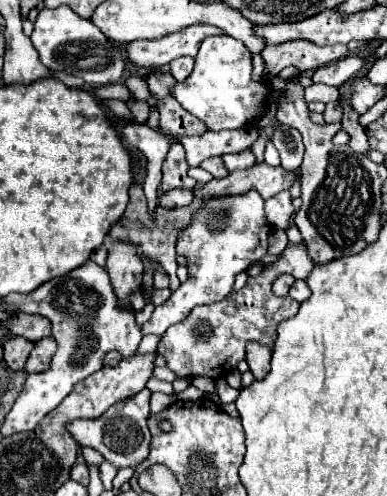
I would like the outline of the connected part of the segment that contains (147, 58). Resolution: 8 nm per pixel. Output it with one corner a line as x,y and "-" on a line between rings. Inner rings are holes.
189,25
177,33
165,35
153,41
133,41
127,45
127,55
133,65
139,67
161,67
177,57
195,57
199,45
209,35
219,35
221,29
213,25

